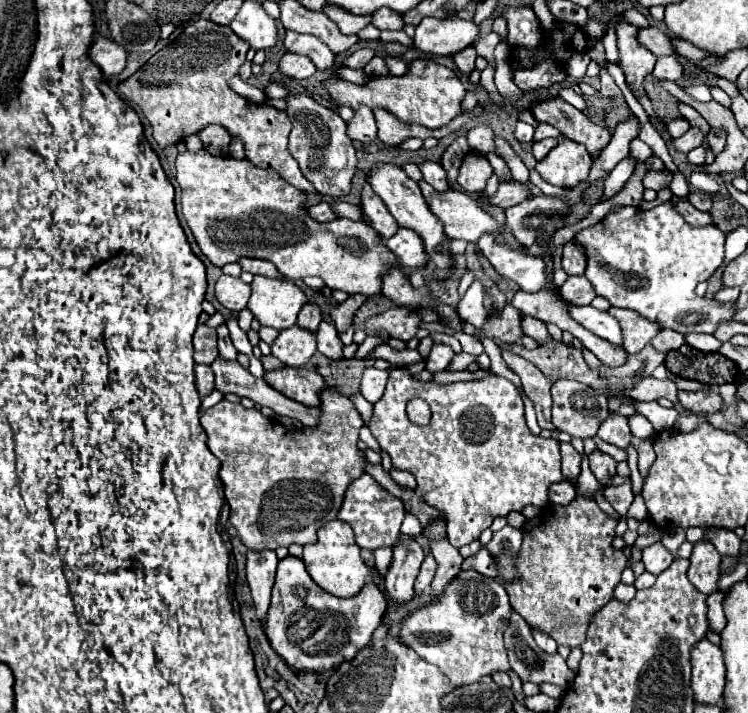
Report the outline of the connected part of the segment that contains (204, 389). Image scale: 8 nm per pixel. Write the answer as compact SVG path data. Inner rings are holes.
M196 365L196 389L198 393L204 397L204 395L210 395L214 391L214 375L212 375L212 369L210 365Z

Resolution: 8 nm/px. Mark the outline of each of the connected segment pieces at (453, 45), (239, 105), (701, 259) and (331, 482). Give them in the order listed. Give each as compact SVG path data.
M426 17L416 27L414 47L430 55L454 55L456 51L468 47L476 35L478 25L472 21L464 21L460 17Z
M198 19L194 23L190 23L180 37L176 37L172 43L168 43L162 51L154 53L146 65L142 69L138 69L132 77L128 77L126 81L122 81L118 85L122 97L136 105L144 117L150 121L152 127L152 135L156 139L156 143L160 145L160 149L168 147L168 145L176 145L182 139L186 139L188 135L196 133L198 129L210 125L210 123L218 123L224 125L228 135L232 139L240 139L244 141L244 149L246 149L246 159L252 161L256 167L260 169L274 169L284 181L288 181L290 185L298 187L300 191L304 191L310 197L320 197L318 191L312 187L312 183L300 173L296 159L290 155L288 151L288 133L290 133L290 119L286 115L286 111L278 111L274 107L268 105L256 105L244 97L240 97L236 91L230 89L228 81L232 77L238 75L238 69L244 65L246 61L246 53L248 53L248 43L244 43L240 37L234 35L234 31L226 25L218 25L212 23L210 19Z
M672 203L658 205L650 211L640 207L620 207L618 211L610 211L598 223L578 231L572 237L572 243L582 247L586 255L586 279L592 283L596 295L610 301L612 307L632 309L638 315L658 323L662 329L672 329L682 335L686 333L712 333L716 323L722 319L732 319L732 307L718 307L712 299L698 297L694 287L700 281L706 281L722 263L724 257L724 239L726 235L718 229L718 225L708 227L692 227L682 215L672 209Z
M326 385L318 393L318 399L318 425L302 427L296 431L264 421L264 415L256 407L244 409L240 403L230 403L226 399L204 411L200 417L202 429L208 437L208 447L222 463L220 479L224 483L224 495L230 505L230 523L238 529L240 541L252 551L278 549L292 543L314 543L316 531L328 521L336 519L348 485L364 473L366 457L364 451L358 447L358 431L364 423L354 403L330 385Z

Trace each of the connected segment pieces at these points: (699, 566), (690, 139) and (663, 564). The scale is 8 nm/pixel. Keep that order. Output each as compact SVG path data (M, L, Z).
M698 541L694 543L694 551L690 557L690 569L688 569L688 579L694 583L698 591L704 595L710 595L716 591L718 575L720 575L720 553L710 541Z
M690 127L682 137L672 139L672 147L682 149L682 153L688 153L690 149L700 147L700 143L702 143L702 133L700 133L700 129L694 129L694 127Z
M654 543L642 549L642 563L646 565L648 573L660 575L666 567L670 567L672 561L674 561L674 555L662 543Z

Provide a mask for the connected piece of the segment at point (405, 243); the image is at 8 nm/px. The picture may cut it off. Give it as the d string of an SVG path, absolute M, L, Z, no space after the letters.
M398 227L398 231L386 241L386 245L398 255L400 265L404 265L406 271L426 265L424 243L420 243L420 235L416 235L416 231L408 227Z

